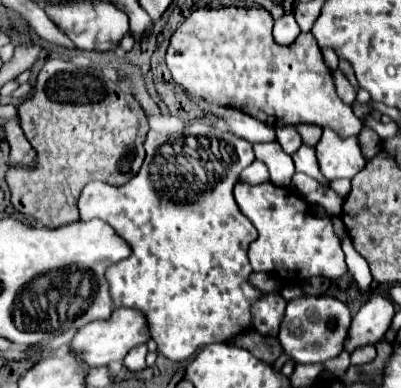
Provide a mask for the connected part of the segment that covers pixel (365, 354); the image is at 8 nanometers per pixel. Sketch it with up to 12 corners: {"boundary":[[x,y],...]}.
{"boundary":[[374,346],[356,348],[352,364],[368,364],[376,358]]}

